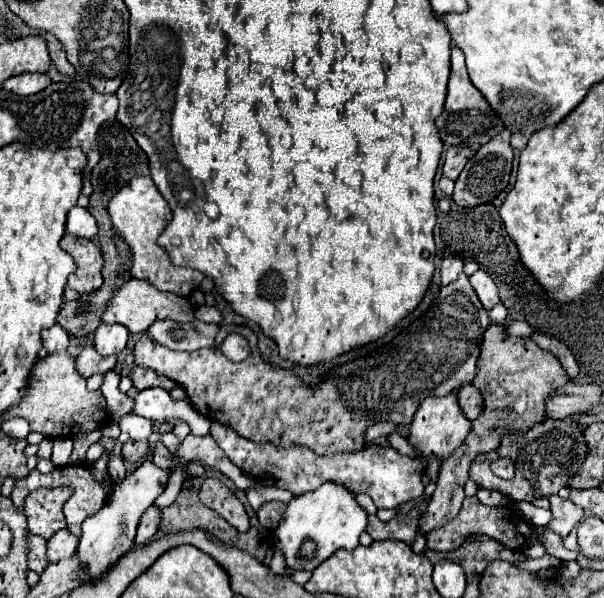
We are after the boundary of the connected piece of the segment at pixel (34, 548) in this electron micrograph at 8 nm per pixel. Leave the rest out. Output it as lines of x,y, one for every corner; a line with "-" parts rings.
30,536
30,554
28,554
28,566
32,572
42,574
44,568
48,566
46,558
46,540
40,536

